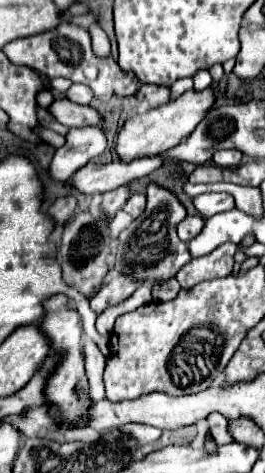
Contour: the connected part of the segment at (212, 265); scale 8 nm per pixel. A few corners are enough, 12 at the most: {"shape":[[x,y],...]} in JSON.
{"shape":[[235,243],[185,263],[177,273],[181,289],[231,275]]}

